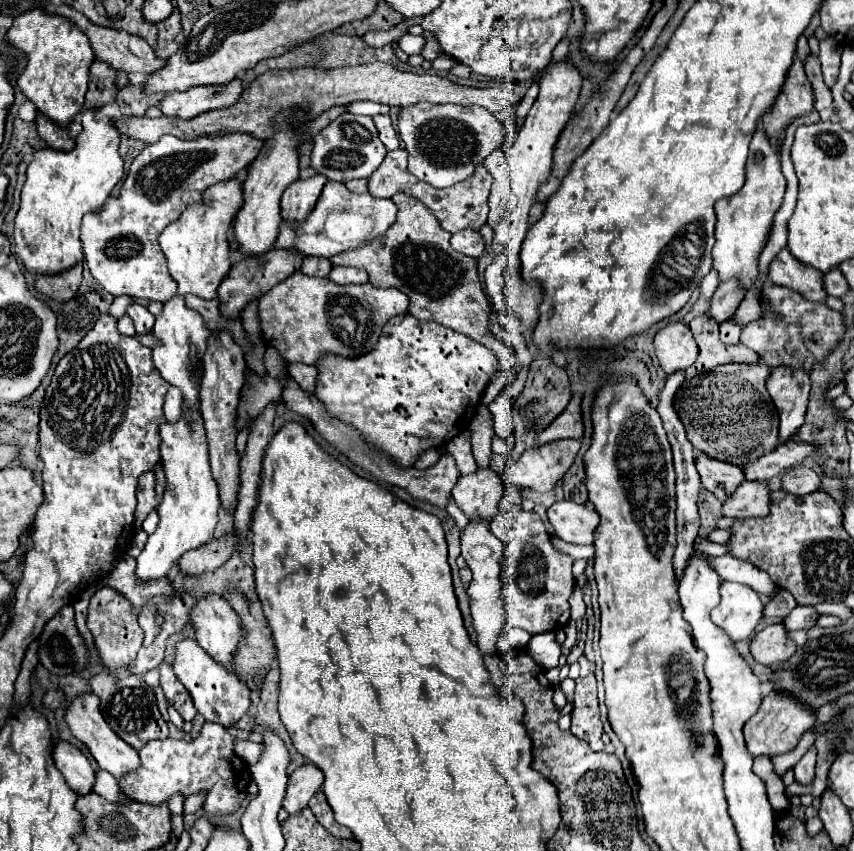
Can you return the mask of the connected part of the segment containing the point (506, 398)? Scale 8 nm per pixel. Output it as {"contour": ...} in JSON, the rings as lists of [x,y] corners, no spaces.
{"contour":[[[506,386],[506,389],[502,390],[494,398],[494,402],[488,404],[488,406],[490,406],[490,412],[494,416],[494,430],[496,430],[496,434],[500,438],[504,438],[506,442],[513,444],[515,442],[512,428],[512,404],[514,398],[511,389],[507,388],[510,388],[510,386]]]}

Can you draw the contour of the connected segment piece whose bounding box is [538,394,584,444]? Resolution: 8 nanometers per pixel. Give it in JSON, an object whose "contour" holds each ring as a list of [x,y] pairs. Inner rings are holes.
{"contour":[[[574,394],[574,398],[570,400],[568,408],[552,422],[552,428],[546,428],[544,432],[540,432],[540,436],[538,436],[540,444],[562,440],[562,438],[576,438],[576,440],[580,440],[584,436],[580,402],[582,402],[582,396]]]}

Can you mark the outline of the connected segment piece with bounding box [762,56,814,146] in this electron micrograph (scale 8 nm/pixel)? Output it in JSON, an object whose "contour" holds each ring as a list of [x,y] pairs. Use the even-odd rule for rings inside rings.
{"contour":[[[796,56],[792,62],[792,68],[788,70],[788,76],[780,88],[780,94],[776,96],[776,102],[772,104],[770,112],[762,118],[762,128],[776,146],[776,136],[796,120],[796,116],[810,114],[814,106],[814,94],[812,86],[804,74],[804,62]]]}

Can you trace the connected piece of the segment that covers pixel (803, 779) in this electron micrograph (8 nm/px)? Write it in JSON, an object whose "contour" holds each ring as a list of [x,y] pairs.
{"contour":[[[810,748],[802,760],[794,766],[794,780],[802,786],[810,784],[814,780],[814,766],[816,766],[816,750]]]}

